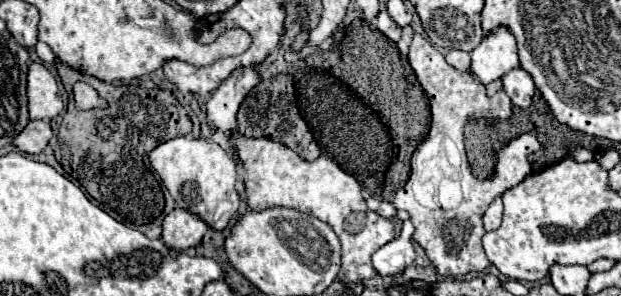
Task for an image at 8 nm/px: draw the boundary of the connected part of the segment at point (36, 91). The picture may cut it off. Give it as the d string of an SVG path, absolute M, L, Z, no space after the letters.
M31 63L29 67L27 97L31 119L51 121L63 109L63 99L59 97L57 81L43 63Z

